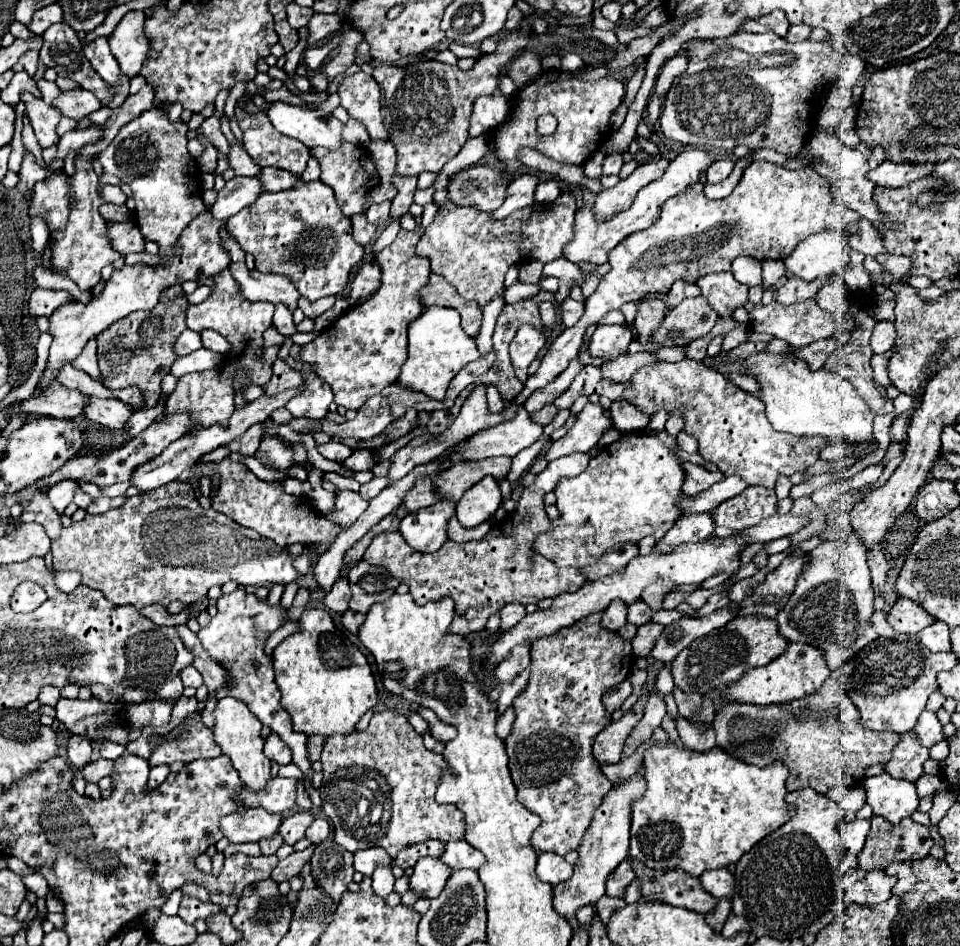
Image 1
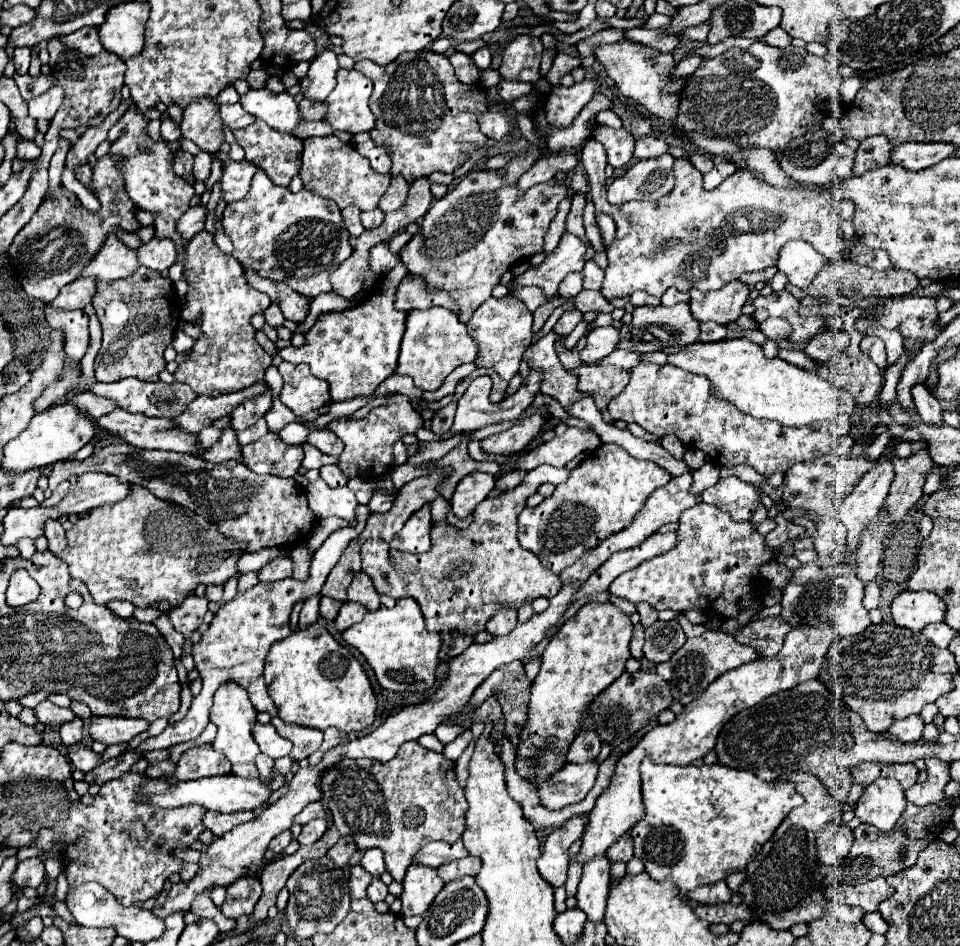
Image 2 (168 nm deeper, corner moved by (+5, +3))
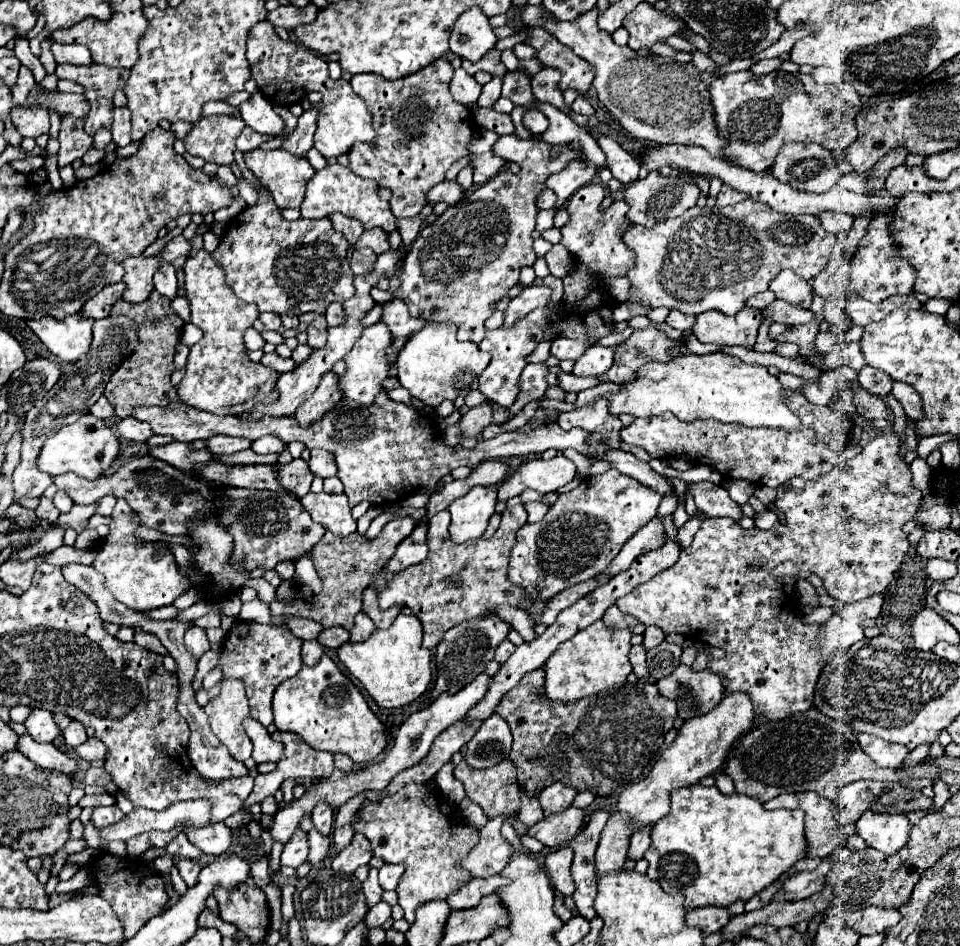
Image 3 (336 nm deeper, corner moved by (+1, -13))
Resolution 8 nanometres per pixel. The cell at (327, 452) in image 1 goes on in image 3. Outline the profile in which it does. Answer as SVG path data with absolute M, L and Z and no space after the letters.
M311 450L311 462L309 468L315 476L321 478L329 478L329 476L337 476L337 464L333 460L333 454L327 450Z

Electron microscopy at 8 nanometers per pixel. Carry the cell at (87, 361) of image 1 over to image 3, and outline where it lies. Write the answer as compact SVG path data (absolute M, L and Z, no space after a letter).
M79 314L67 316L65 320L31 320L29 328L39 336L39 340L63 362L77 362L89 352L91 346L91 318Z

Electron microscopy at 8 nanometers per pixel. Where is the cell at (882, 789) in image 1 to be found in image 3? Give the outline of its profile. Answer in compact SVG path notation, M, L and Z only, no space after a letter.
M867 810L857 820L857 834L875 850L895 854L907 844L911 824L905 814L881 814Z

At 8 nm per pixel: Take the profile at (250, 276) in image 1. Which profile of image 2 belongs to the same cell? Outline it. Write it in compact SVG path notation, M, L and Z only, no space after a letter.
M277 282L275 286L279 292L279 306L283 310L283 316L295 324L301 324L309 314L311 300L307 296L301 296L301 294L289 290L289 286L283 282Z

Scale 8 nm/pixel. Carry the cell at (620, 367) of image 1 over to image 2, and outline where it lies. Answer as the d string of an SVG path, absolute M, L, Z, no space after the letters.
M583 364L573 370L579 378L579 392L589 392L599 410L605 410L607 404L619 396L627 386L629 374L617 366L589 366Z

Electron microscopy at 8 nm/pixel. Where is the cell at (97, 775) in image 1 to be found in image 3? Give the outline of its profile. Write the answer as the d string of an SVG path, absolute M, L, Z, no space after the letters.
M29 734L19 736L19 750L31 758L37 766L49 768L49 770L59 770L65 774L75 774L79 772L77 760L69 758L65 752L57 750L53 744L39 744L35 742Z

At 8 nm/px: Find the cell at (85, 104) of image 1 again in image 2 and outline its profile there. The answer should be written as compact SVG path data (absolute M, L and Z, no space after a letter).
M55 86L49 92L27 102L29 116L35 120L51 120L61 104L63 104L63 90L59 86Z

